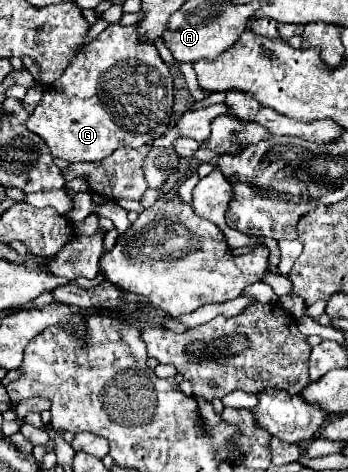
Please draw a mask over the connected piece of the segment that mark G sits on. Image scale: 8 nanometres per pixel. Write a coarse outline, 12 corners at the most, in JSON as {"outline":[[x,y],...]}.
{"outline":[[109,25],[43,91],[27,129],[59,159],[161,137],[173,79]]}

